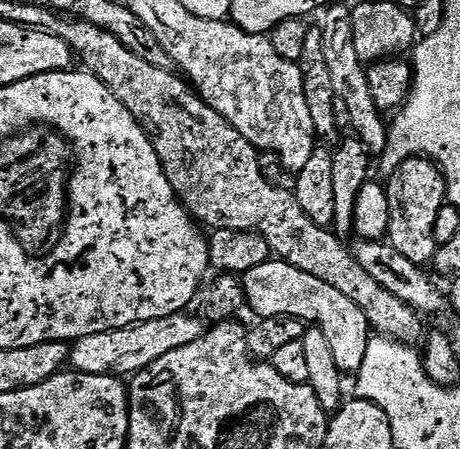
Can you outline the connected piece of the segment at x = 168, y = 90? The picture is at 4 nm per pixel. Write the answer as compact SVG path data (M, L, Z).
M77 19L64 21L56 29L56 36L70 47L77 60L79 57L86 64L83 66L101 84L102 81L106 84L103 85L105 92L120 99L145 129L168 183L195 222L210 231L254 231L259 228L279 260L323 280L352 299L364 311L373 332L413 347L423 340L426 330L421 316L382 285L371 270L356 263L335 232L316 225L300 207L293 190L273 189L269 179L262 174L259 150L206 104L177 72L169 73L145 61L141 52L126 48L118 37L99 26Z

